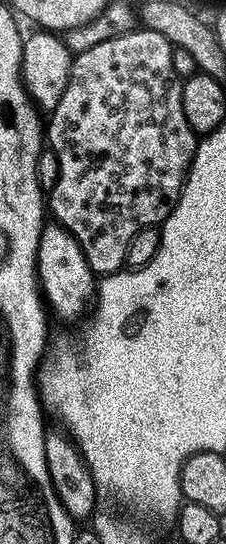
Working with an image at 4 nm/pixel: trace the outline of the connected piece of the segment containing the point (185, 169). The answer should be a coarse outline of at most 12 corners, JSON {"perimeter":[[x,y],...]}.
{"perimeter":[[175,47],[74,66],[44,137],[53,220],[95,275],[168,220],[199,138]]}

